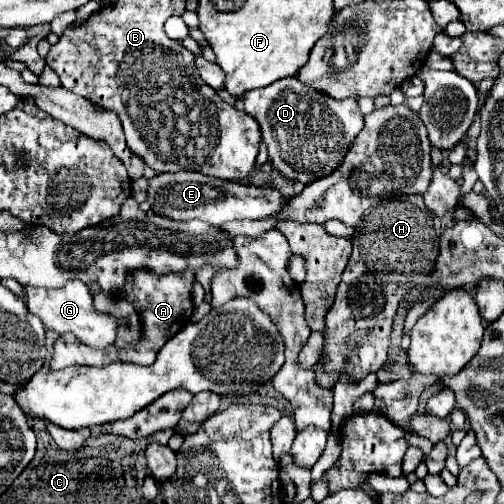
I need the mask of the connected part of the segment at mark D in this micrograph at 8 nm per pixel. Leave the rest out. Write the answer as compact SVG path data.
M288 76L284 80L272 82L270 86L250 90L244 94L244 110L252 114L262 130L262 142L266 144L270 152L272 166L280 170L286 178L298 180L302 184L310 184L322 176L328 176L332 170L336 170L342 162L342 158L348 152L348 146L352 144L354 136L362 130L364 126L364 116L358 110L358 104L354 98L346 100L334 100L306 84L302 84L296 76Z

